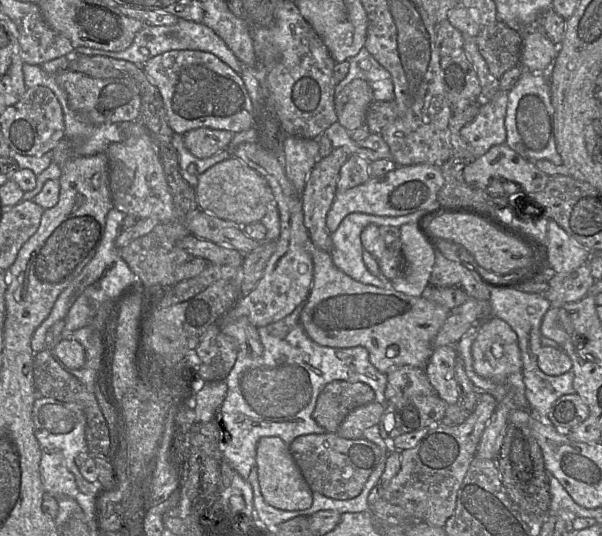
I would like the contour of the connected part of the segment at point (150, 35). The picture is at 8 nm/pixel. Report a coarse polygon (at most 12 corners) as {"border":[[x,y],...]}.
{"border":[[179,19],[145,25],[124,51],[88,47],[77,53],[143,67],[172,50],[210,52],[239,75],[243,64],[204,24]]}

